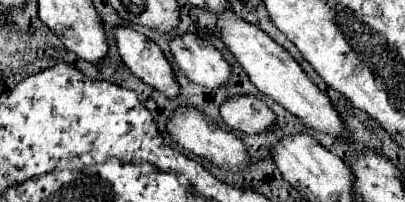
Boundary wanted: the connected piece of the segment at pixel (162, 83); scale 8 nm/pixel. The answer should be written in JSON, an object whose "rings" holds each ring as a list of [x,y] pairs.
{"rings":[[[122,25],[114,27],[114,37],[124,65],[136,77],[162,91],[166,97],[178,95],[178,83],[174,81],[172,67],[154,41],[134,31],[132,27]]]}

